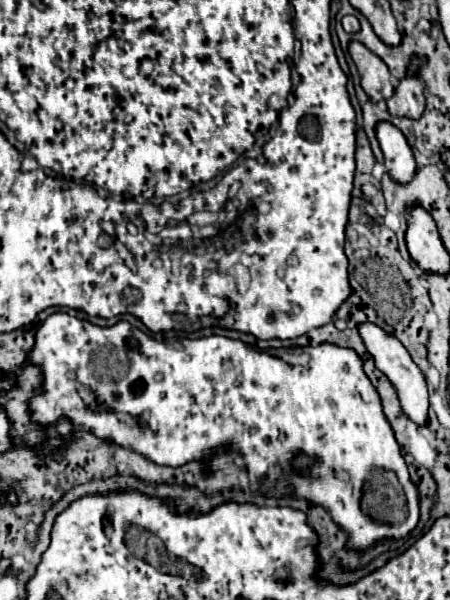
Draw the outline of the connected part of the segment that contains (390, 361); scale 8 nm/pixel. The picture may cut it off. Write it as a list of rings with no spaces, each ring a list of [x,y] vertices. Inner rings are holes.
[[[367,322],[367,324],[361,324],[359,326],[359,332],[361,332],[361,338],[369,350],[369,354],[375,358],[375,366],[391,380],[393,388],[397,390],[397,396],[399,396],[399,402],[401,402],[401,408],[403,408],[403,414],[415,422],[417,426],[427,426],[429,422],[429,392],[427,392],[427,382],[425,382],[425,376],[423,372],[417,368],[417,364],[411,360],[409,352],[405,350],[405,346],[395,338],[395,336],[389,336],[385,334],[379,326]]]

